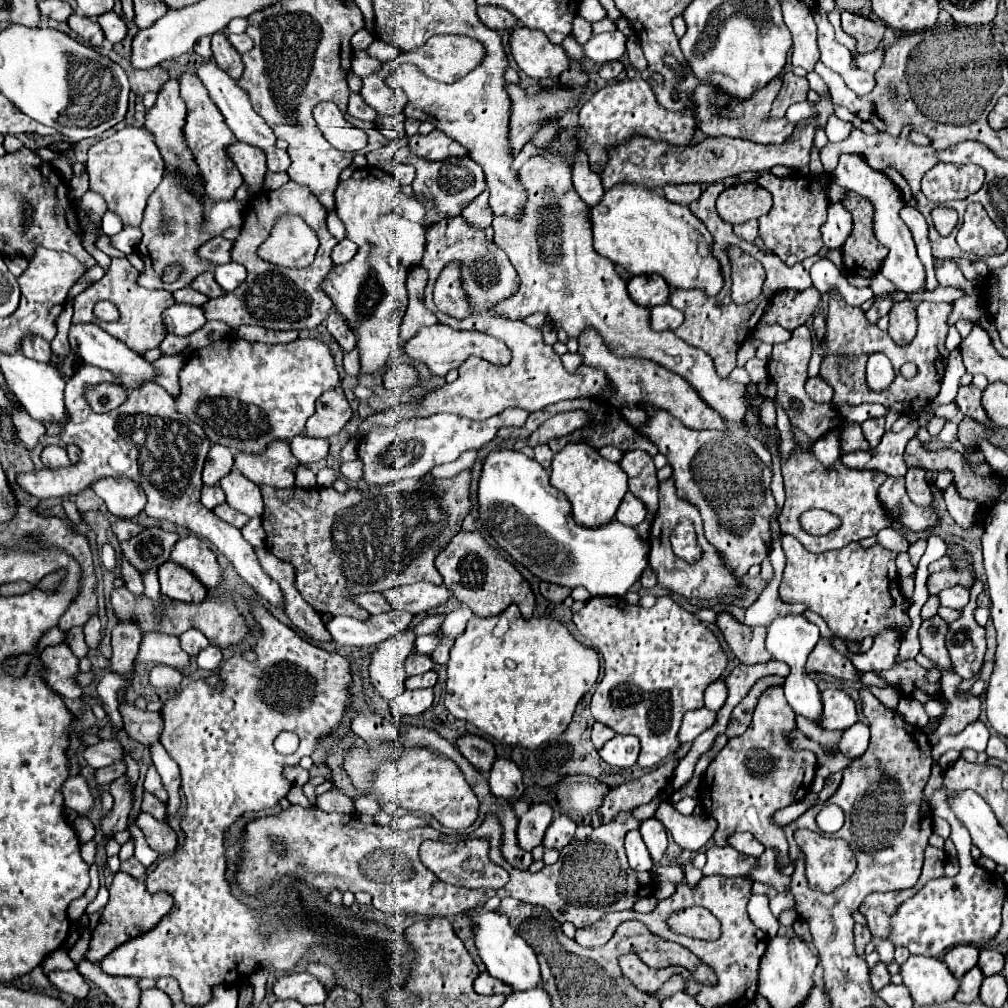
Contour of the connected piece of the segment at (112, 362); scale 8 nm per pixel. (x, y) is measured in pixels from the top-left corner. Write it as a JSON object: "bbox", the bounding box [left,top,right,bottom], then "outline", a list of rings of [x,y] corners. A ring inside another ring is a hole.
{"bbox":[68,324,156,388],"outline":[[[72,324],[70,334],[68,334],[68,342],[70,342],[72,352],[78,354],[86,364],[114,372],[120,378],[120,382],[128,388],[136,388],[138,384],[150,382],[156,376],[156,370],[152,368],[150,362],[146,362],[140,354],[130,352],[130,348],[126,348],[126,344],[122,344],[120,340],[116,340],[114,336],[110,336],[108,332],[104,332],[96,324]]]}

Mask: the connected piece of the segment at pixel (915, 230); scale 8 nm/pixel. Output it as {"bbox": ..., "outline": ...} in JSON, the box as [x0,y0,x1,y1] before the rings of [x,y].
{"bbox":[900,206,938,290],"outline":[[[904,206],[900,210],[900,218],[904,220],[904,224],[910,228],[914,240],[916,240],[916,248],[918,248],[918,256],[926,268],[926,274],[928,274],[928,288],[934,290],[938,286],[936,278],[934,278],[934,258],[932,258],[932,252],[930,252],[930,242],[928,242],[928,224],[924,220],[924,216],[916,210],[916,208],[910,208],[910,206]]]}

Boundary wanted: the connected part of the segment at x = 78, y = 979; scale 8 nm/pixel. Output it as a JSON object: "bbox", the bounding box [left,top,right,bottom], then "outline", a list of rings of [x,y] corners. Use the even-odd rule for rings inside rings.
{"bbox":[48,970,88,998],"outline":[[[52,970],[48,972],[48,978],[50,982],[60,990],[60,992],[66,992],[66,994],[72,994],[74,998],[86,998],[88,994],[88,982],[80,976],[78,970]]]}

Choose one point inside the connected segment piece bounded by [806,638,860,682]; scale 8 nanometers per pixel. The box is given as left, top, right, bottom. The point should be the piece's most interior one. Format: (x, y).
(825, 658)

